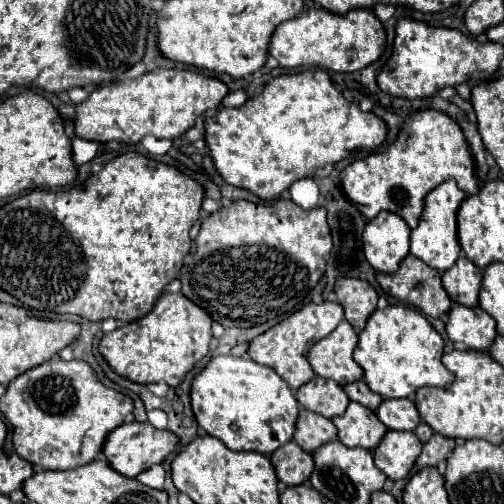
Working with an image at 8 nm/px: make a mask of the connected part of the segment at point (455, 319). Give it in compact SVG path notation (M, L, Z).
M454 304L448 312L446 334L452 342L462 342L470 350L490 350L496 340L496 322L482 308Z

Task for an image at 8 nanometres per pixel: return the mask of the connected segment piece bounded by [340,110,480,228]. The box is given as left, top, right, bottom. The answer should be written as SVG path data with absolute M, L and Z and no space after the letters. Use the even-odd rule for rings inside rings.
M436 110L412 114L402 126L402 134L394 144L372 153L364 160L352 162L340 174L344 194L368 220L376 218L378 212L388 210L402 216L410 228L418 226L424 212L424 198L446 180L454 180L466 194L480 192L474 160L462 128L448 114Z

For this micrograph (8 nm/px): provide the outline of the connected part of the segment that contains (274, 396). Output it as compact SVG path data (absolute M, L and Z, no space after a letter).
M216 356L194 378L192 410L200 428L222 440L230 450L254 450L270 456L280 444L288 444L296 432L298 400L288 384L268 366L250 358Z

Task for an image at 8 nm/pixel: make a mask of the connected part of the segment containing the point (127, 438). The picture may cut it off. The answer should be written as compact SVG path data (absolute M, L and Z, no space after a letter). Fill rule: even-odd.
M130 422L110 432L110 438L104 442L104 454L116 472L124 474L126 478L136 478L140 472L148 470L150 466L162 464L166 456L176 450L178 444L180 438L170 430L158 430L148 422Z

